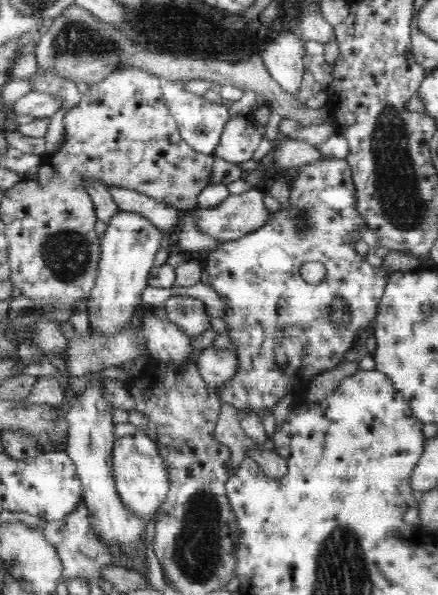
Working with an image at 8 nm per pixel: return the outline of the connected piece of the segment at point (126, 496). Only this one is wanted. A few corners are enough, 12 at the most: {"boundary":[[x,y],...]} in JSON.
{"boundary":[[115,427],[116,491],[145,524],[169,495],[149,432]]}

